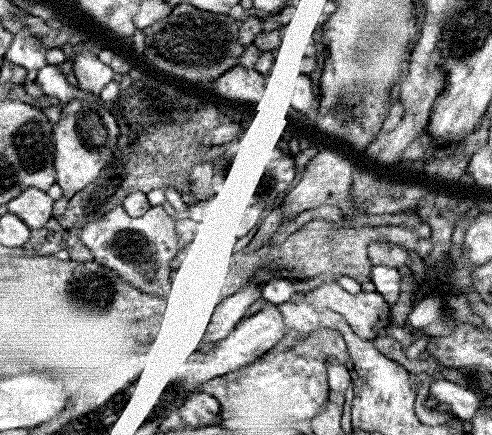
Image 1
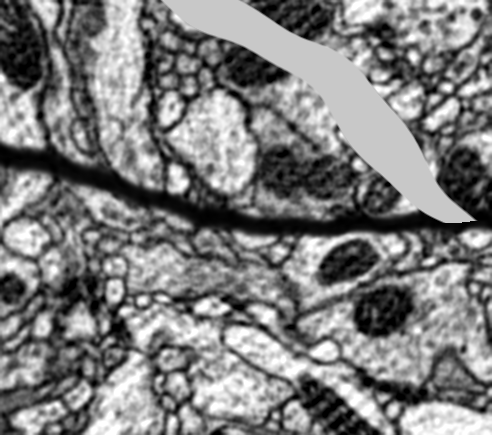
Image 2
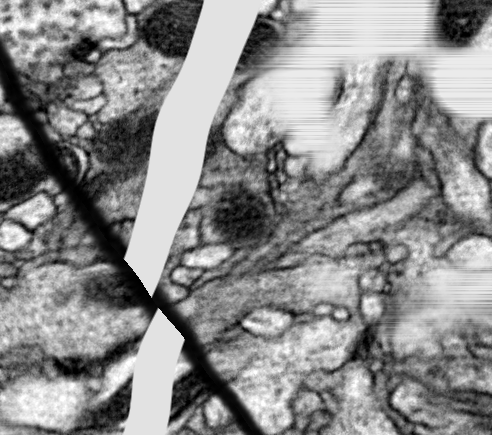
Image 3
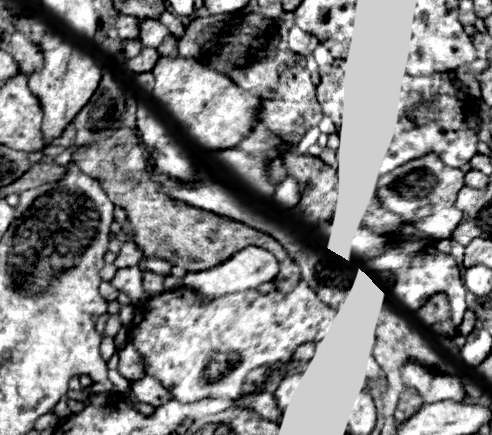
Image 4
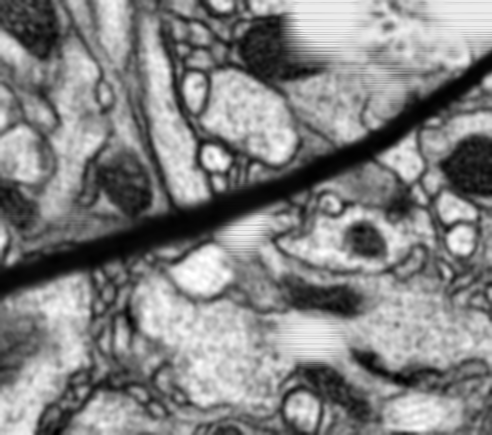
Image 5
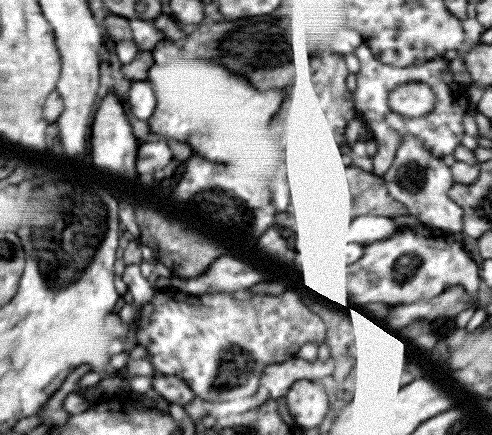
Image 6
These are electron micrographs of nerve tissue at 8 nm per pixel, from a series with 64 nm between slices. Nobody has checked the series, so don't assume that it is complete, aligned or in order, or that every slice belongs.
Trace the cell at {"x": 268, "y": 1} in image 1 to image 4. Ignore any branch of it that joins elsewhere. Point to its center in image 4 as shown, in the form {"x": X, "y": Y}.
{"x": 181, "y": 1}

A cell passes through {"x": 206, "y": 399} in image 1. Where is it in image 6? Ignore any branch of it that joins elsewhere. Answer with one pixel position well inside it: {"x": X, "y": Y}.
{"x": 308, "y": 404}

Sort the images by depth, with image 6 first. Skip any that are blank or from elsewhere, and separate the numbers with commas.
6, 4, 5, 3, 2, 1

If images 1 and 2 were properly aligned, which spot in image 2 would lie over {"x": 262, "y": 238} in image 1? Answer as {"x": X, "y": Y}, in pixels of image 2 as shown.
{"x": 224, "y": 256}

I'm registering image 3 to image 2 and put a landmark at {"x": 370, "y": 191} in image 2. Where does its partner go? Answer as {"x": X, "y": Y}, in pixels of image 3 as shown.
{"x": 75, "y": 160}

